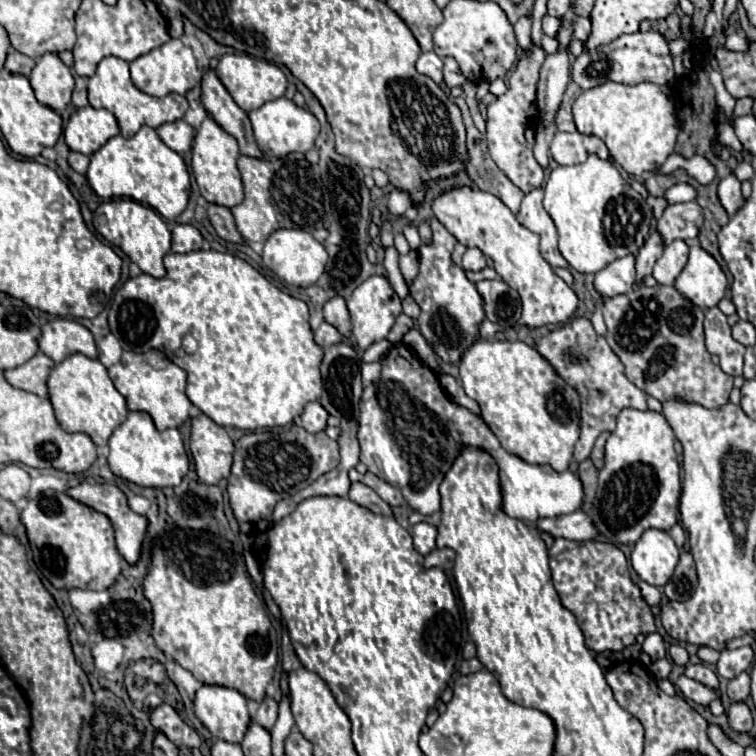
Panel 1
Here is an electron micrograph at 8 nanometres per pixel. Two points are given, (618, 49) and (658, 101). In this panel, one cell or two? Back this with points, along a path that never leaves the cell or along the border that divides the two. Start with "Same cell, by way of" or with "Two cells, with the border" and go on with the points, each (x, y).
Two cells, with the border (581, 91), (596, 88), (601, 84), (608, 83), (608, 81), (631, 86), (650, 82), (664, 87)

